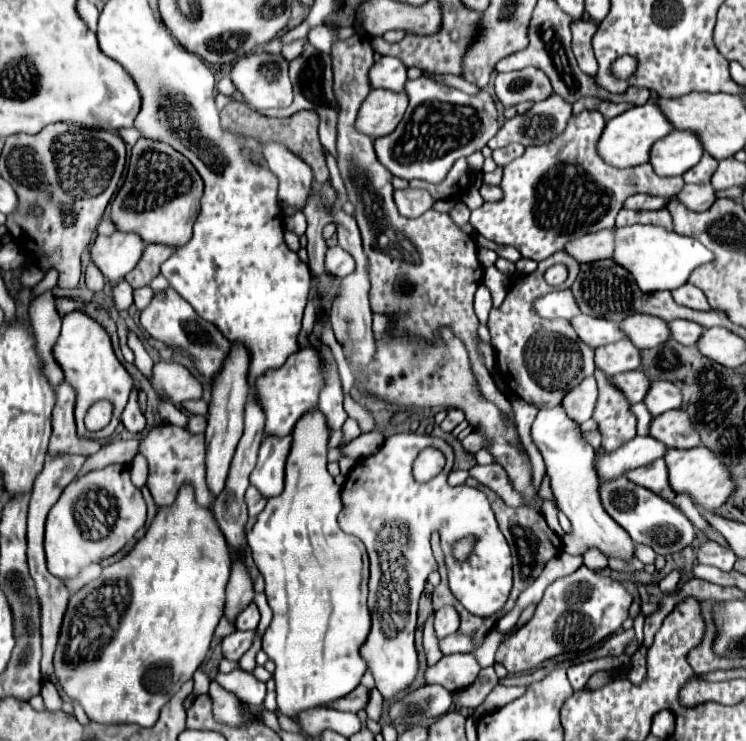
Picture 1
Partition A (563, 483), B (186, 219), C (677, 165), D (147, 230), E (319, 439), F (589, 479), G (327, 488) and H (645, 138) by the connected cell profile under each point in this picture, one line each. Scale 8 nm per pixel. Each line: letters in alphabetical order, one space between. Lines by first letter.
A F
B D
C
E G
H

